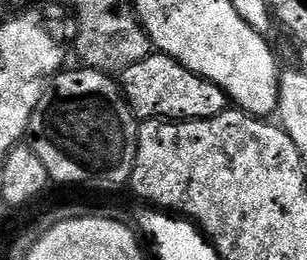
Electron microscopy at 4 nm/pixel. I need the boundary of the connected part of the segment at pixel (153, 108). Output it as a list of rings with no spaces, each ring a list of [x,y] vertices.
[[[151,52],[139,64],[121,71],[121,92],[138,119],[150,118],[210,118],[230,109],[229,97],[213,82],[200,78],[195,72],[183,68],[171,56]]]

